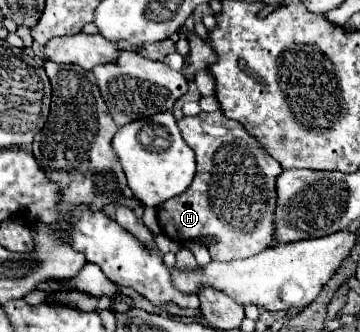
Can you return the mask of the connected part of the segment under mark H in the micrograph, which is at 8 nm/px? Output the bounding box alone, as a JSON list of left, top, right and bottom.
[158,110,282,262]

